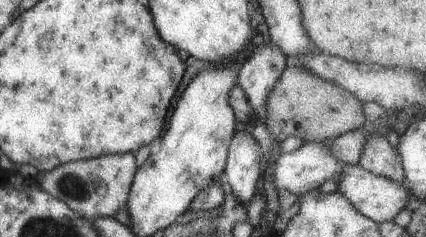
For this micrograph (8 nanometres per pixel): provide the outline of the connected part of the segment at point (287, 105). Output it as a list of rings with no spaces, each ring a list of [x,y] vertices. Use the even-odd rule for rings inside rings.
[[[294,57],[287,59],[284,72],[265,100],[263,123],[278,144],[289,136],[298,136],[304,143],[307,140],[332,142],[341,134],[360,128],[365,122],[362,103],[356,96],[295,63]]]

